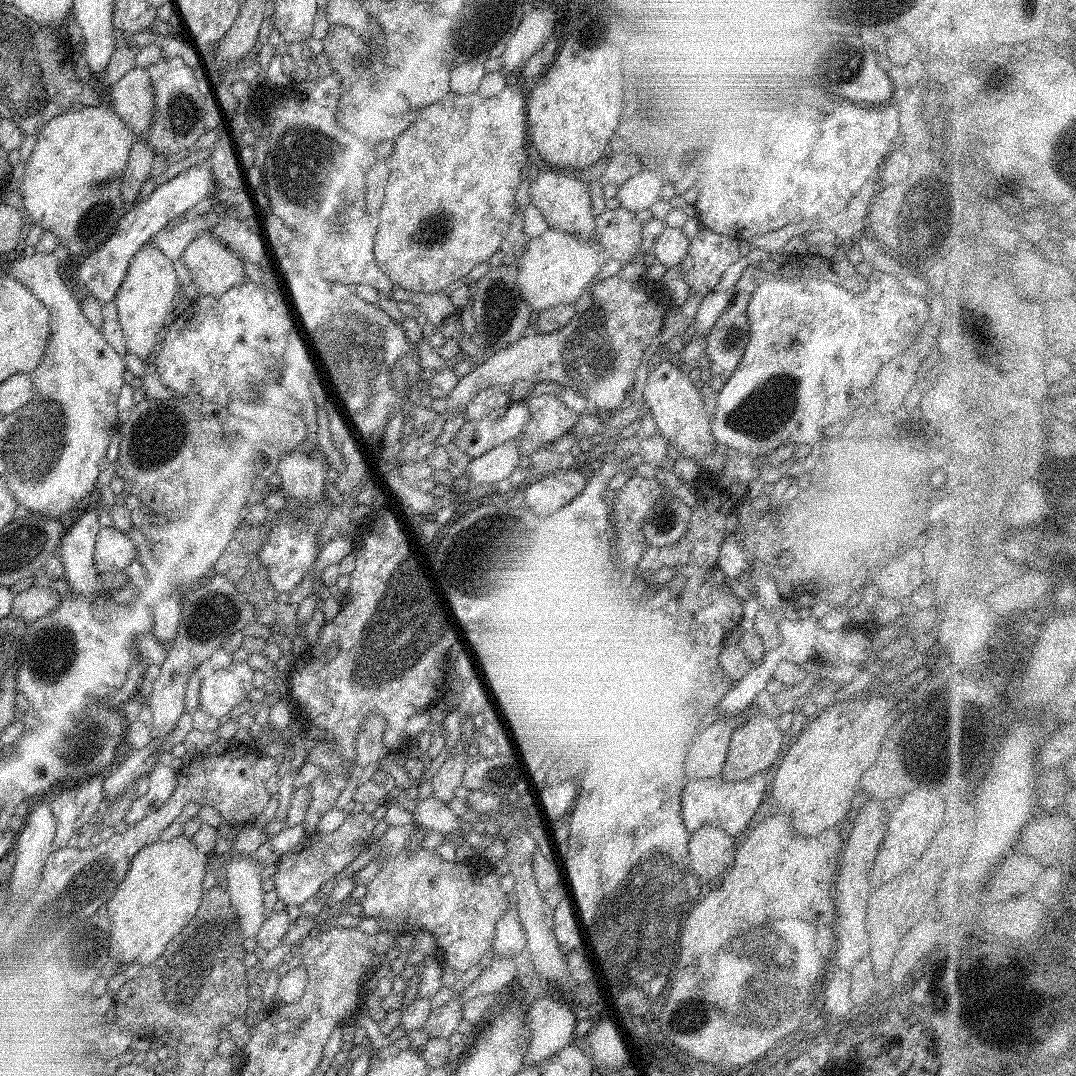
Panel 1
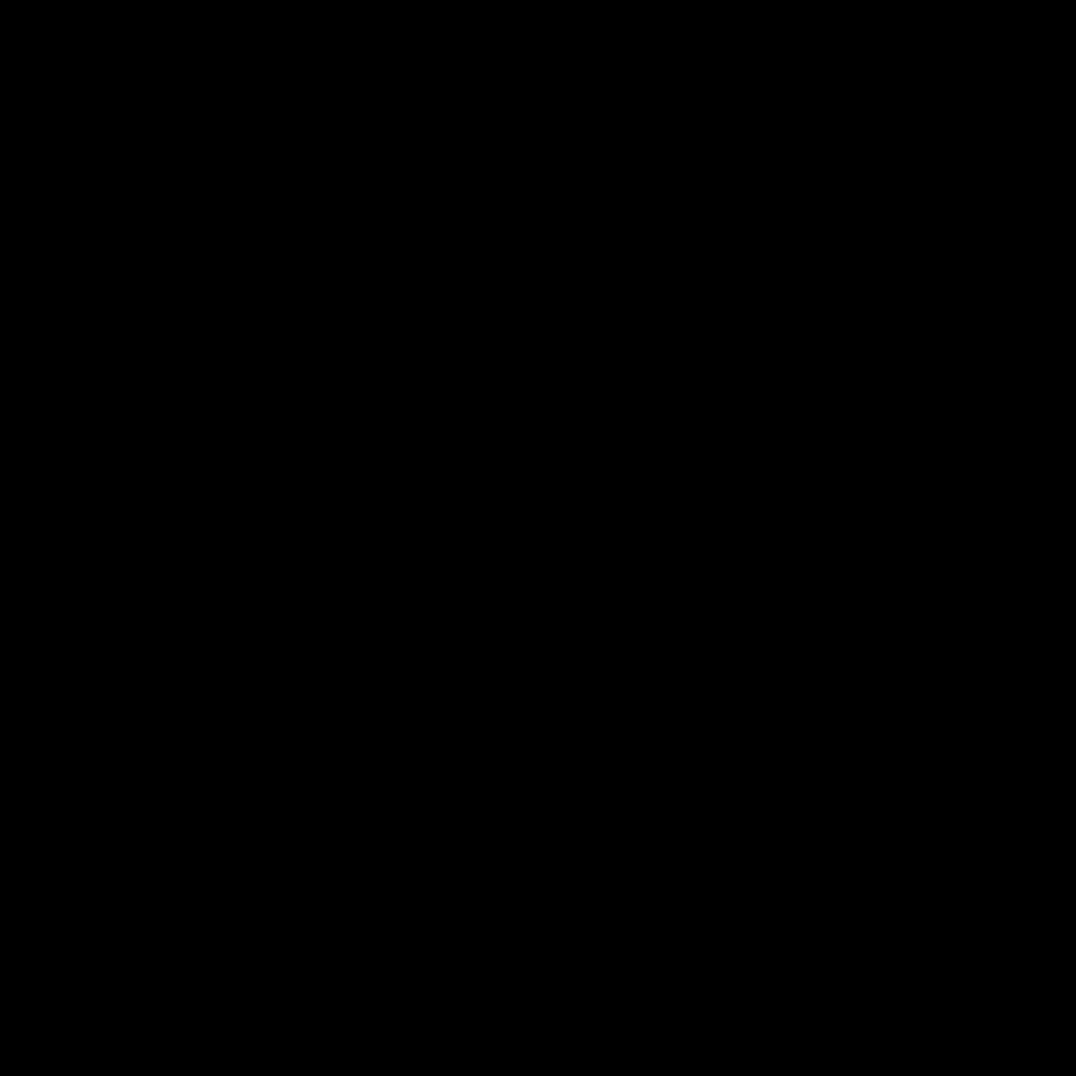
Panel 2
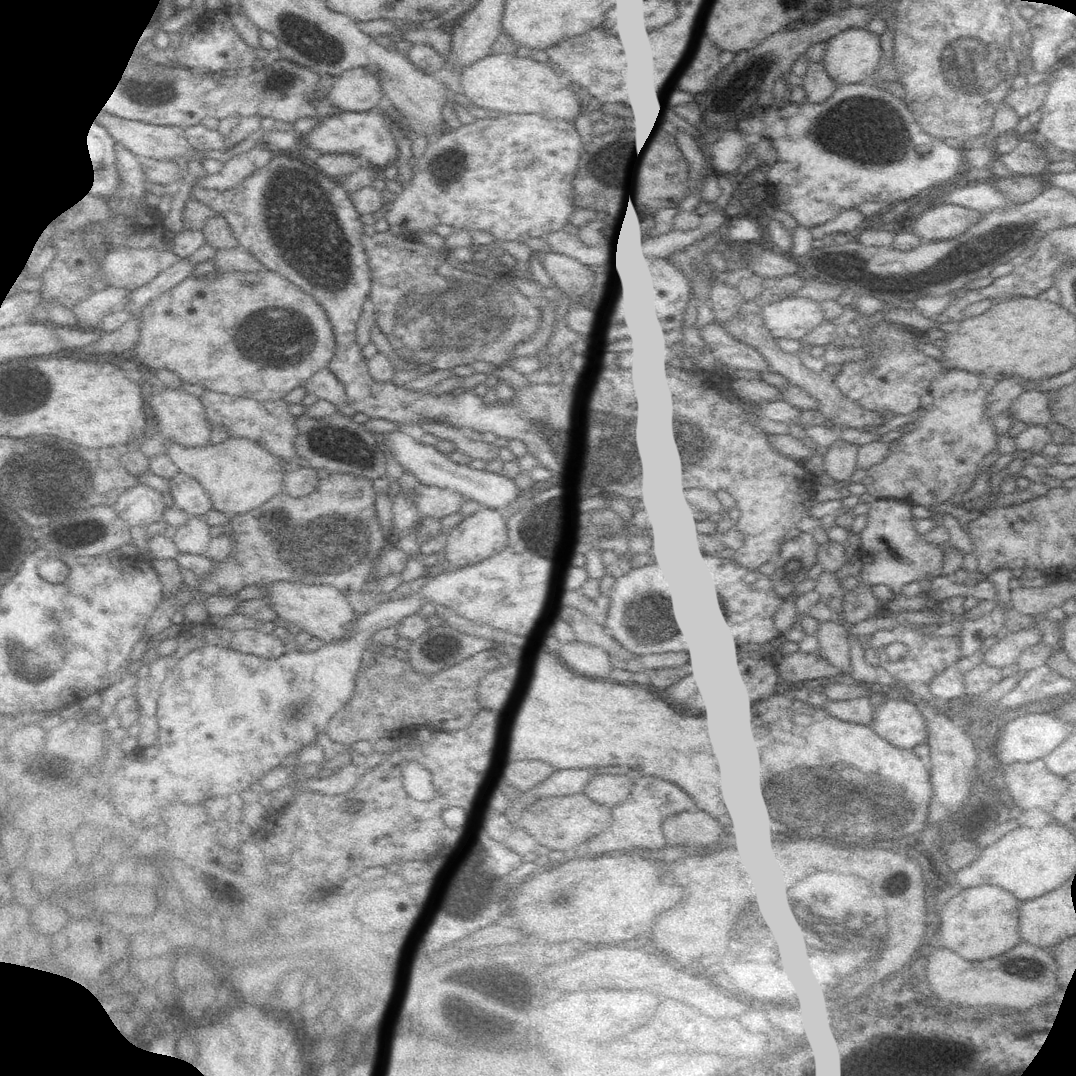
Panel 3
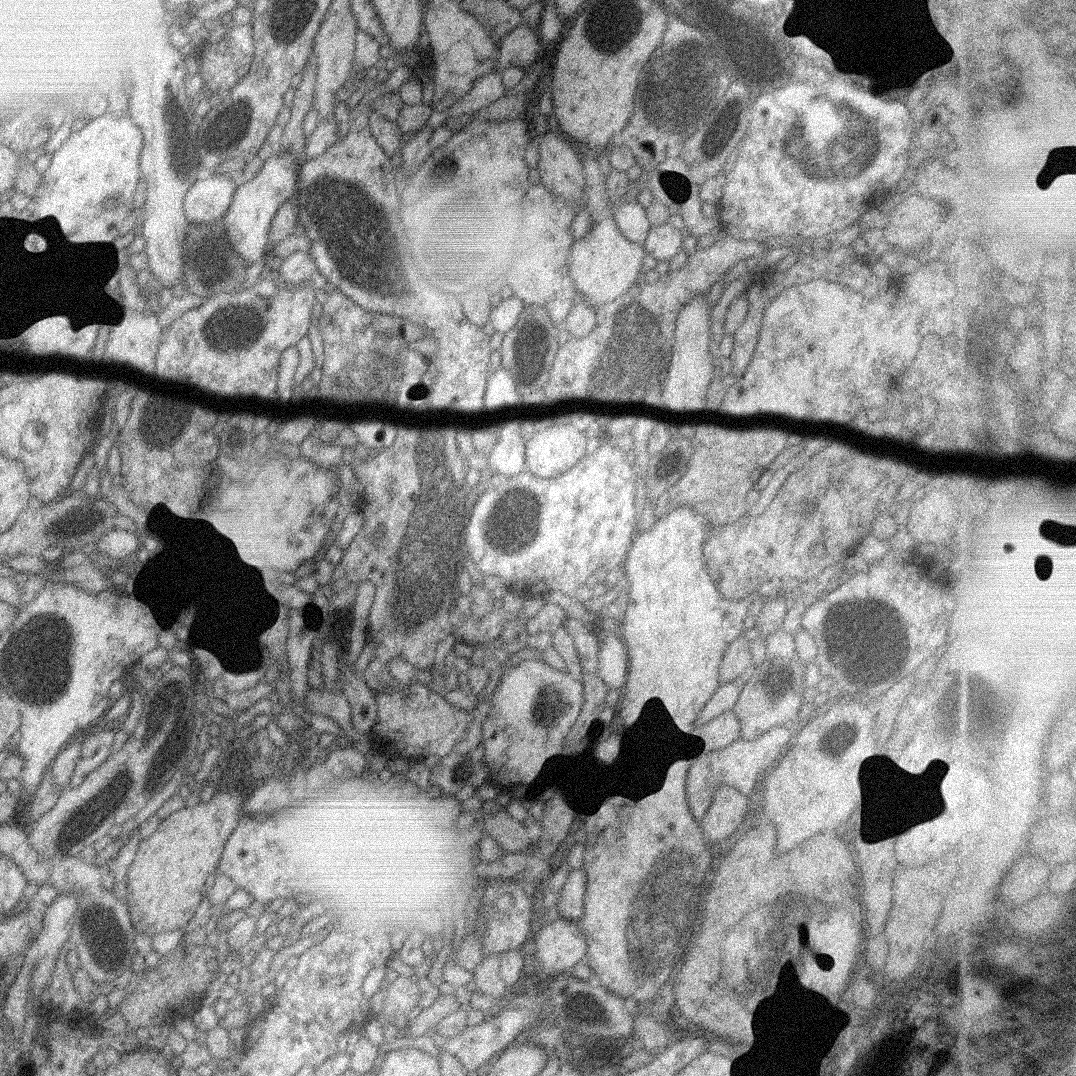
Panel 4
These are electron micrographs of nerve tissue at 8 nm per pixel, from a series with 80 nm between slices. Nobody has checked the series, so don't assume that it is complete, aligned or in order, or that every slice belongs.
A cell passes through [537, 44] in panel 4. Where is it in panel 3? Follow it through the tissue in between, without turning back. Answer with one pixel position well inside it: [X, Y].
[90, 312]

